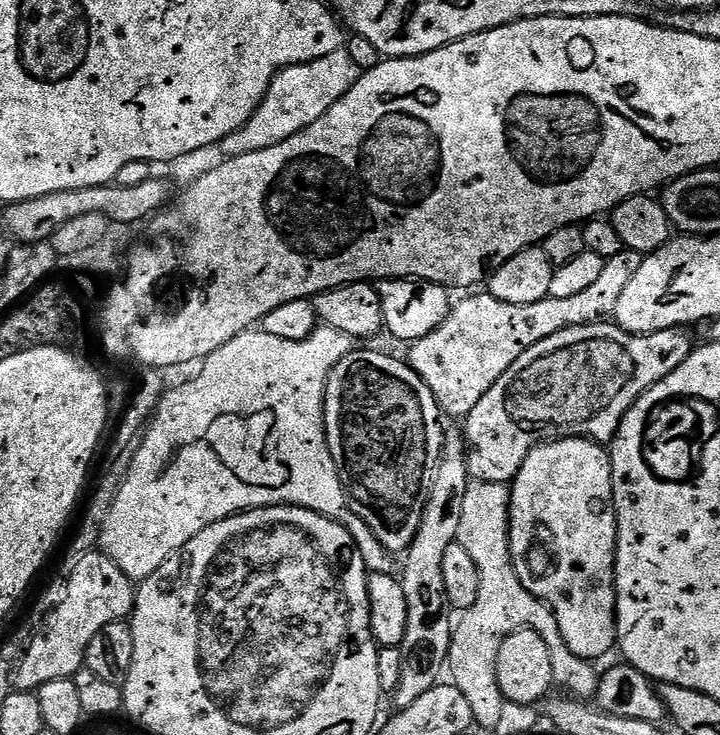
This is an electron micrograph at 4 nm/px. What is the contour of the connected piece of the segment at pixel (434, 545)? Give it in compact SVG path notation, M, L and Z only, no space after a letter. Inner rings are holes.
M463 435L452 436L444 444L444 453L440 456L440 465L436 468L436 481L431 481L426 492L424 517L422 526L418 526L418 534L409 546L404 564L402 583L406 590L406 606L408 607L408 633L404 639L408 657L403 657L402 678L398 690L394 693L396 708L403 709L426 690L436 687L436 667L443 665L448 658L454 631L454 609L446 592L446 578L443 577L442 564L446 558L446 550L456 543L458 522L462 522L462 502L466 502L466 490L470 483L468 475L468 453Z

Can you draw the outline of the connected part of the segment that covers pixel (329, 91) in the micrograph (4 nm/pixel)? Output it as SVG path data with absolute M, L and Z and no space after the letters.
M346 50L326 54L326 58L318 58L309 64L292 64L284 68L272 79L268 97L260 104L260 108L252 115L250 122L241 126L239 131L220 141L219 151L231 158L257 152L263 148L274 146L302 129L309 128L316 120L321 120L360 79L360 67L350 58Z

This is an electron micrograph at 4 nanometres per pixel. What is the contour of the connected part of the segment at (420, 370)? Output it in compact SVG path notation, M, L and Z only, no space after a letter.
M625 248L604 262L602 278L598 278L586 294L569 300L549 298L530 306L514 306L490 294L465 295L468 297L453 307L445 324L409 347L412 349L406 355L407 363L435 394L445 417L467 418L470 410L482 402L482 394L486 394L486 390L490 390L490 386L498 382L498 378L502 378L530 346L534 346L534 342L542 342L542 338L550 338L550 334L558 334L563 328L594 324L611 317L618 298L622 298L622 290L630 286L630 278L638 274L643 261L641 253Z

